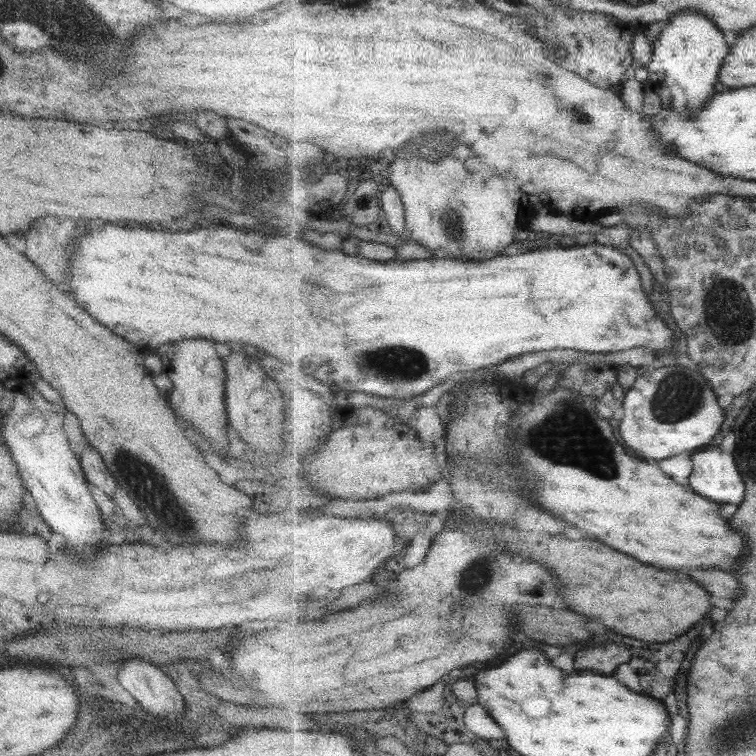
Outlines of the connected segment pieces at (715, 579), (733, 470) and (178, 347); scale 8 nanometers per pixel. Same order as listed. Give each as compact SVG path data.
M694 570L690 576L710 592L716 608L714 620L724 620L730 608L734 608L734 598L740 592L740 582L734 578L734 574L722 570Z
M715 445L693 455L695 469L691 484L702 496L721 504L741 505L748 485L740 472L736 457Z
M196 337L172 341L153 351L161 358L163 373L173 382L168 398L175 414L192 423L192 426L211 442L211 452L230 460L227 433L229 418L225 405L226 370L224 360L216 351L215 342L212 339Z

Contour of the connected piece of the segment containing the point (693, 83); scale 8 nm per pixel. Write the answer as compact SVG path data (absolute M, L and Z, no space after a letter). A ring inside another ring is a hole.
M694 9L679 12L663 27L656 41L653 61L648 66L653 78L648 86L660 96L664 109L699 113L714 98L722 65L726 56L730 56L730 44L714 20Z

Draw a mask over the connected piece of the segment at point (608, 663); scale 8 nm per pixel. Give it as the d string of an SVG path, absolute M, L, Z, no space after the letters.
M608 643L583 649L576 655L576 669L579 671L594 671L606 676L615 676L621 664L629 663L634 658L634 651L624 643Z

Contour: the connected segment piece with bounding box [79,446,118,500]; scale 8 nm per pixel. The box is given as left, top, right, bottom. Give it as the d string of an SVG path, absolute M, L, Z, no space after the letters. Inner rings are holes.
M90 446L79 456L79 461L81 462L81 467L85 472L87 480L104 491L113 500L118 482L116 482L112 473L106 470L102 455Z

